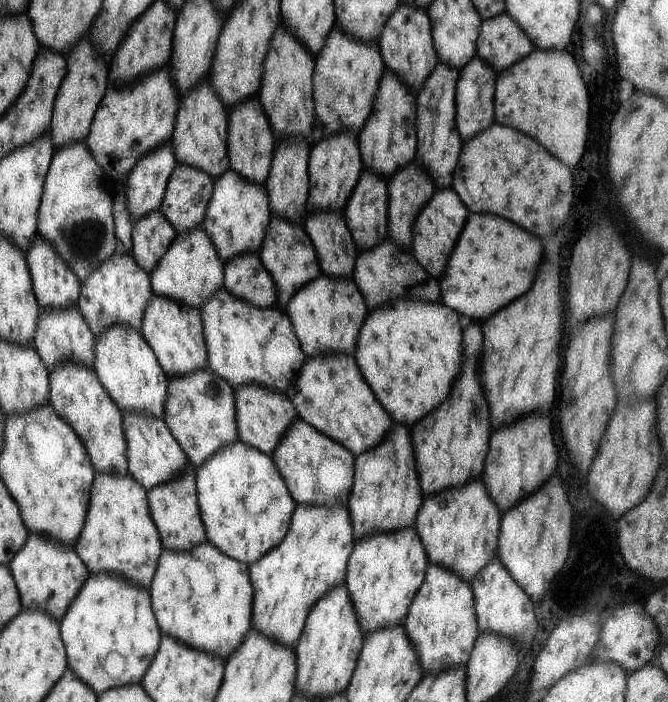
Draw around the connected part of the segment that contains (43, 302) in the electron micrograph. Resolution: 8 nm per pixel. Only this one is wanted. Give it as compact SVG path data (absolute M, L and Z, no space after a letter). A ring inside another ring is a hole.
M40 236L33 238L32 248L26 251L26 260L32 277L34 294L40 307L65 309L78 304L81 282L62 260L62 256L52 248L52 244L46 242L46 238Z

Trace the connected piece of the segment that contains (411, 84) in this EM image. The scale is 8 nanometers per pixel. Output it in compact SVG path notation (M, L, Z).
M404 2L399 4L396 12L384 24L378 44L382 52L384 68L392 70L406 84L406 94L418 100L424 80L432 74L432 70L436 68L439 61L438 54L434 50L432 24L430 24L427 8L414 8L412 4L404 4Z

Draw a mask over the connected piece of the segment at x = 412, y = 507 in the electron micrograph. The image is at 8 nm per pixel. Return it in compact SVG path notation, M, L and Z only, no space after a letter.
M394 421L383 442L355 456L354 468L354 482L347 505L356 541L372 534L415 526L416 514L424 496L416 470L411 426Z

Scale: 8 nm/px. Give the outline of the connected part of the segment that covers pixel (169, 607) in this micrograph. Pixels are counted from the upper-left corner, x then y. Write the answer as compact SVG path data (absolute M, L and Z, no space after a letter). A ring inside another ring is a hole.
M208 540L186 552L164 550L150 594L162 634L172 634L182 644L220 656L224 662L252 626L254 590L248 566L228 558Z

